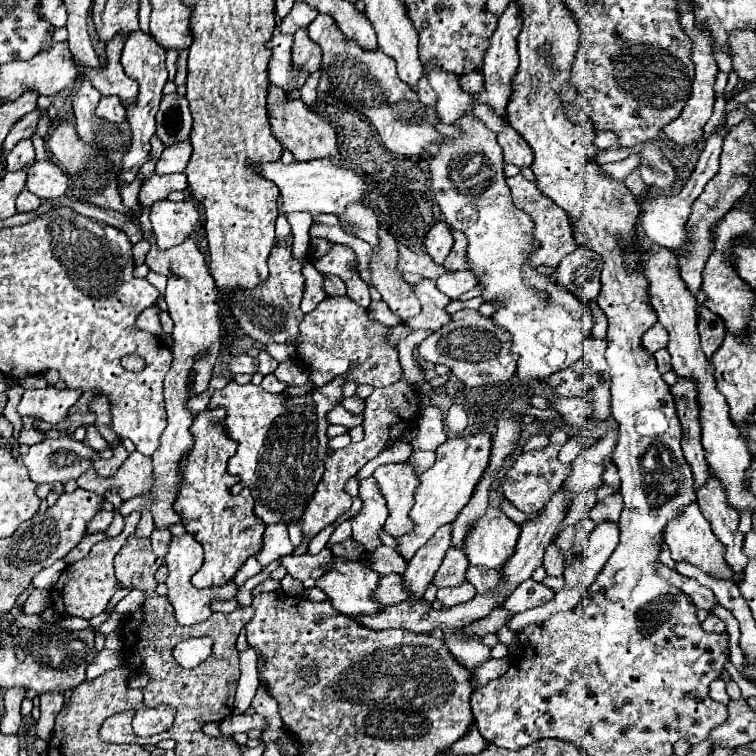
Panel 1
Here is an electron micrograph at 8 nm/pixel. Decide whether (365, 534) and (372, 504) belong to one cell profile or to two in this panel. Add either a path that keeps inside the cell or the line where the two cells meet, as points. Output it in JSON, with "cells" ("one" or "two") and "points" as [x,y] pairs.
{"cells":"one","points":[[372,519]]}

